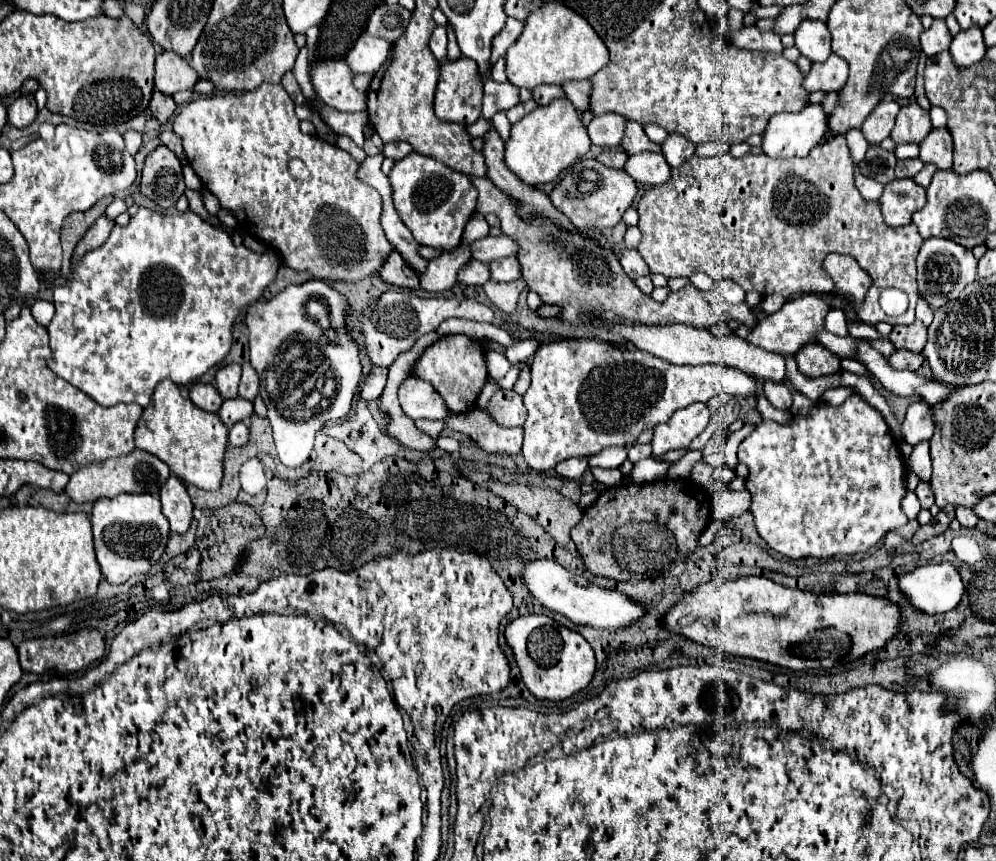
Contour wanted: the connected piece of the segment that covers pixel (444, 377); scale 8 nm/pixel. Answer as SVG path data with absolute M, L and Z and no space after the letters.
M446 335L434 341L422 357L412 367L410 377L428 381L434 391L444 399L444 405L450 413L460 415L468 413L476 407L482 387L488 383L488 367L486 367L486 353L480 341L466 337L466 335Z

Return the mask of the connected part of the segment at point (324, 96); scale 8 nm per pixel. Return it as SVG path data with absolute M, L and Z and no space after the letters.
M312 59L310 61L310 83L314 87L314 91L318 93L318 97L338 109L338 111L364 111L366 109L366 93L356 91L356 87L352 85L352 71L346 65L344 59Z

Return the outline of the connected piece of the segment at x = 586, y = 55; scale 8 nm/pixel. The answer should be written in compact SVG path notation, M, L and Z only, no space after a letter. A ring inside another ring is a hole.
M546 3L526 19L524 33L518 43L508 49L506 75L512 85L532 91L538 85L562 85L566 81L592 79L608 65L608 61L608 47L584 17L568 11L568 7L560 3Z

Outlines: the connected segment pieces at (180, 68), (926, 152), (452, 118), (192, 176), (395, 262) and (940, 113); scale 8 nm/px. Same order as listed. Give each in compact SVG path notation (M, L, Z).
M162 51L156 55L154 85L164 95L174 95L184 89L192 89L198 81L196 71L188 61L172 51Z
M932 129L924 143L920 143L920 159L938 169L952 169L952 151L954 141L948 129Z
M460 57L456 61L442 63L440 69L442 69L440 81L434 97L436 117L448 123L462 123L462 125L476 123L482 113L482 85L480 85L480 79L476 79L476 63L472 63L472 59Z
M184 163L184 181L186 181L188 189L196 189L196 191L202 189L202 183L198 181L198 175L192 171L192 167L188 163Z
M400 253L392 255L392 259L388 259L388 263L384 263L384 271L380 271L380 277L394 287L406 287L406 289L412 289L412 291L418 289L418 283L420 283L416 271L412 271L404 263Z
M932 107L930 109L930 119L932 119L934 127L946 127L948 125L948 115L942 107Z

